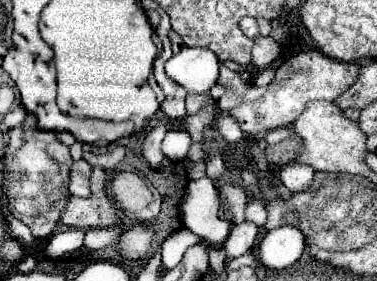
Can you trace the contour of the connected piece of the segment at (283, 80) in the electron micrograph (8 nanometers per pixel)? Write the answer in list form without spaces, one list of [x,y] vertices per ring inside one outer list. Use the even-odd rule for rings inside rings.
[[[315,49],[299,51],[276,70],[276,78],[268,86],[252,86],[246,96],[224,92],[224,96],[218,100],[218,112],[236,118],[246,134],[290,126],[308,102],[336,100],[348,86],[354,84],[358,70],[360,66],[354,62],[338,62]]]

